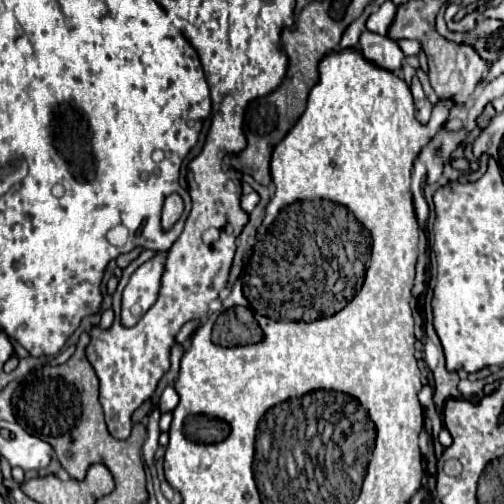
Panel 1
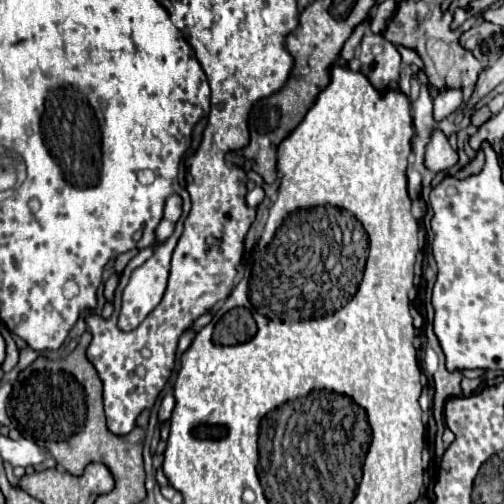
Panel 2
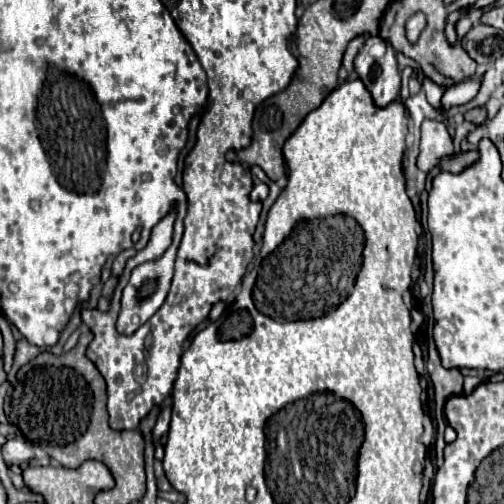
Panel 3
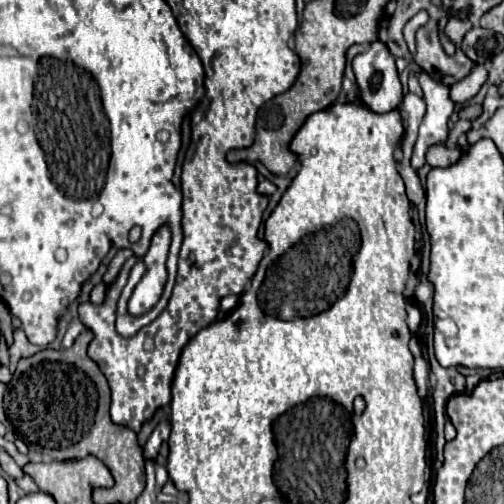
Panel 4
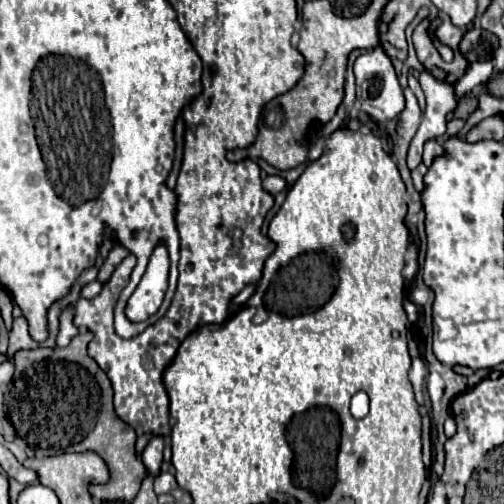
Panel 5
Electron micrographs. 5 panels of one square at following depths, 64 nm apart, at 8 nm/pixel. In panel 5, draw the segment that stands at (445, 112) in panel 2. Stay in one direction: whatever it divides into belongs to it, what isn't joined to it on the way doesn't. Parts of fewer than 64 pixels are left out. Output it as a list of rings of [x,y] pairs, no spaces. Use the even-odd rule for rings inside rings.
[[[492,62],[470,64],[466,74],[454,86],[456,88],[456,96],[464,96],[464,94],[472,92],[472,88],[486,84],[490,80],[490,76],[492,76]]]

